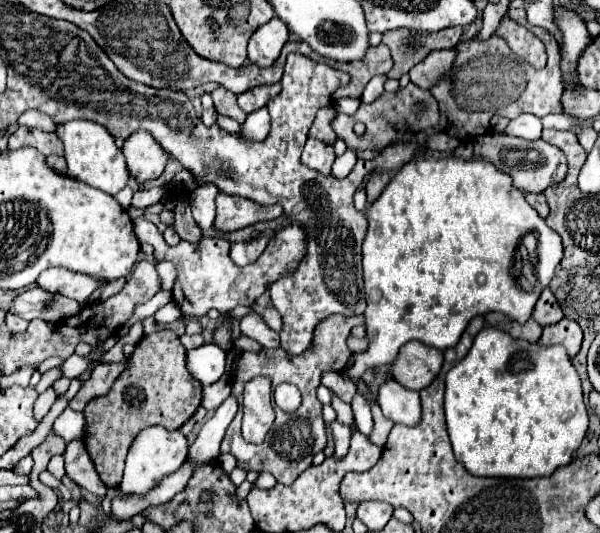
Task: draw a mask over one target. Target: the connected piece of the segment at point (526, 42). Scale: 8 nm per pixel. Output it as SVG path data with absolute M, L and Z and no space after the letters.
M505 16L499 24L499 28L495 30L495 36L503 38L507 42L507 46L525 62L529 62L533 68L543 68L547 62L545 56L545 46L543 42L533 36L527 28L523 28L521 24L517 24L515 20L511 20L509 16Z

